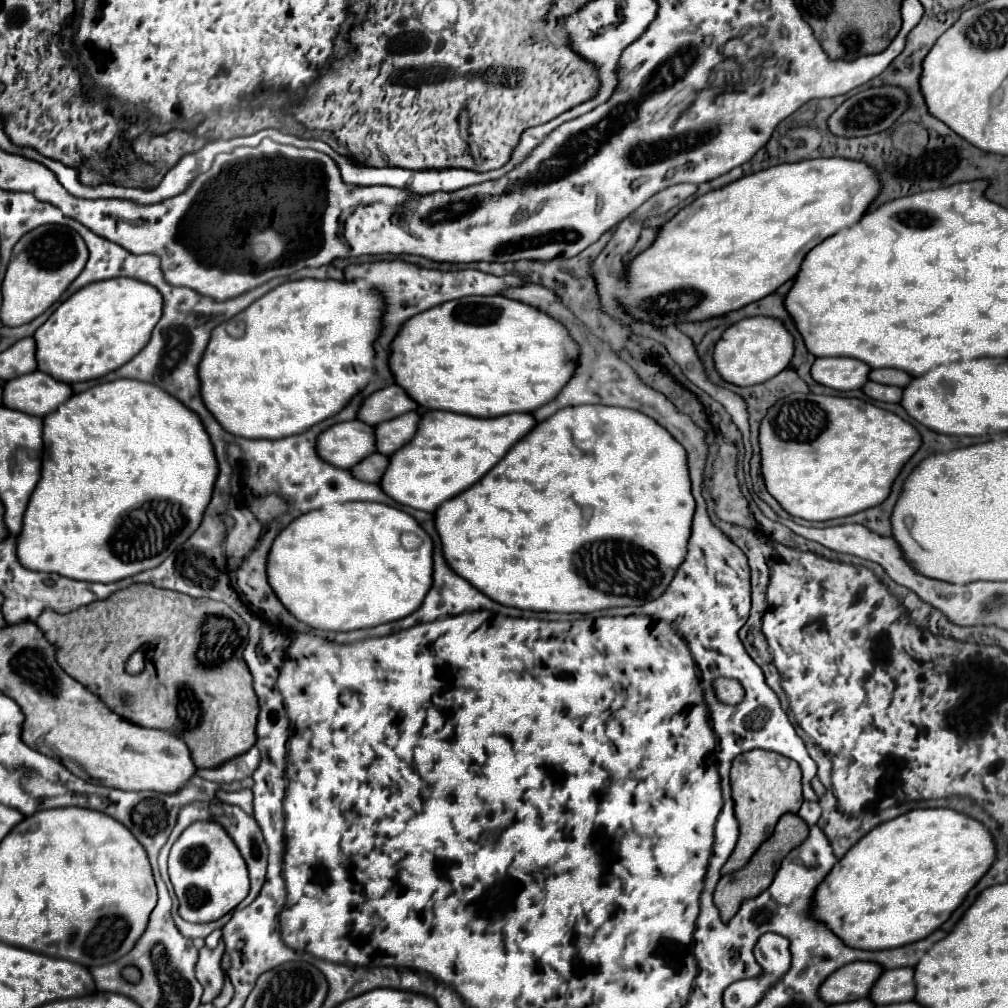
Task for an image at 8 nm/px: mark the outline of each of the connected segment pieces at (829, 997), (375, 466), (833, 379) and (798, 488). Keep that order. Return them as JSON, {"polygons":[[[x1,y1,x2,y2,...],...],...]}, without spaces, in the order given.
{"polygons":[[[850,962,824,980,820,986,820,996,828,1004,866,998,882,972,884,968,876,962]],[[380,452,368,456,362,460,362,464,356,464,352,468,352,474,358,476,358,480,366,480,366,482,378,482,382,480,384,472,388,470,390,464,390,456,384,456]],[[830,356,830,358,816,358,812,366,812,378,818,384,830,386,834,390,856,390,868,382,870,366,862,364,854,358,844,356]],[[790,394,768,410,760,426,762,474,768,492,786,512,812,522,852,516,882,504,890,496,894,480,920,446,922,438,910,422,860,398]]]}

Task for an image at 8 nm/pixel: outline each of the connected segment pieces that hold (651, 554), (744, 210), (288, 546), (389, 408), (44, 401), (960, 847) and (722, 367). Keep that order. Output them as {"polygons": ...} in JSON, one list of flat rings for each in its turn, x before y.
{"polygons":[[[578,406,562,408,562,412,556,412,554,416,550,416,550,420,540,422,534,432,522,438,522,442,514,444,504,460,500,460,498,466,494,466,478,484,474,484,460,496,454,496,454,500,446,500,446,504,436,510,436,530,442,538,444,558,450,568,494,602,522,610,590,614,618,606,642,606,666,592,670,580,674,578,674,572,686,558,686,542,690,540,694,508,696,502,692,496,686,450,666,428,658,426,658,422,650,420,650,416,642,416,642,412,634,412,628,408]],[[818,158,782,164,744,176,724,188,712,190,682,208,660,230,656,242,630,262,628,280,622,284,622,304,636,318,654,326,698,322,738,310,772,294,800,272,806,254,828,236,854,226,878,198,882,182,862,160]],[[344,502,344,504,326,506,326,508,302,514,284,532,280,532,280,536,274,540,270,556,268,556,268,578,270,578,270,586,274,588,276,596,282,600,282,604,286,604,286,608,298,620,306,622,312,628,348,632,348,630,378,626,384,622,394,622,398,618,406,618,412,612,416,612,420,608,422,600,426,598,426,588,430,588,430,558,432,558,432,554,434,554,432,538,424,532,424,528,408,512,394,508,394,506,388,506,388,504,380,504,380,502]],[[392,384,392,386,386,386,384,390,374,392,370,398,366,398,366,402,358,412,358,418,370,426,376,426,380,422,398,418,414,410,418,410,418,404,410,400,404,388,400,388,398,384]],[[36,370,4,384,4,406,32,416,46,416,72,396,72,388]],[[918,808,888,820,868,832,818,886,814,916,840,936,846,946,860,950,890,950,930,936,952,912,962,906,968,892,996,862,996,842,990,830,972,816,950,808]],[[752,316,752,318,744,318,740,322,732,324,722,334,722,338,716,342,716,348,714,348,716,370,720,372,720,376,726,382,732,382,736,386,754,386,754,384,766,382,766,380,774,378,776,374,780,374,784,368,788,368,792,358,794,358,794,336,786,330,782,320,770,318,770,316]]]}

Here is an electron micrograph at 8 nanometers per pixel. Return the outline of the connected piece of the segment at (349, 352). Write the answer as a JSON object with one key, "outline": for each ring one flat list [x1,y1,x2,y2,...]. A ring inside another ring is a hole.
{"outline":[[302,278,302,280,288,280,278,288,270,290,266,296,250,304,244,312,236,314,234,318,222,322,214,328,210,344,204,352,204,358,198,366,198,376,202,384,202,398,206,408,220,420,220,424,234,436,244,438,286,438,294,434,302,434,314,424,336,416,358,392,362,392,368,382,374,378,374,340,378,340,378,308,382,308,382,300,370,292,370,288,362,288,362,284,350,284,350,280,316,280,316,278]]}

